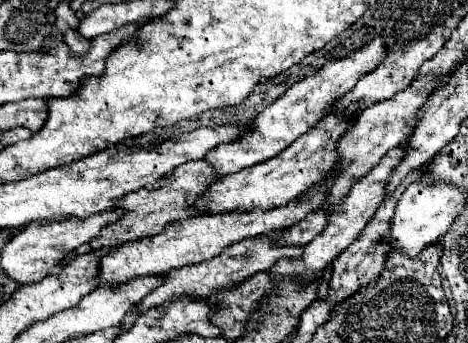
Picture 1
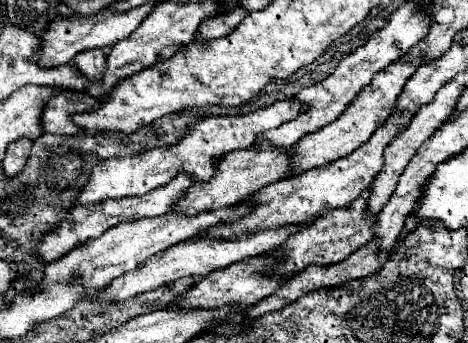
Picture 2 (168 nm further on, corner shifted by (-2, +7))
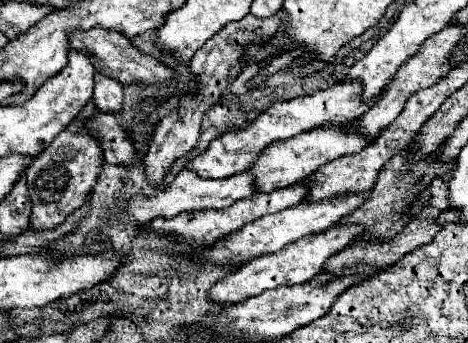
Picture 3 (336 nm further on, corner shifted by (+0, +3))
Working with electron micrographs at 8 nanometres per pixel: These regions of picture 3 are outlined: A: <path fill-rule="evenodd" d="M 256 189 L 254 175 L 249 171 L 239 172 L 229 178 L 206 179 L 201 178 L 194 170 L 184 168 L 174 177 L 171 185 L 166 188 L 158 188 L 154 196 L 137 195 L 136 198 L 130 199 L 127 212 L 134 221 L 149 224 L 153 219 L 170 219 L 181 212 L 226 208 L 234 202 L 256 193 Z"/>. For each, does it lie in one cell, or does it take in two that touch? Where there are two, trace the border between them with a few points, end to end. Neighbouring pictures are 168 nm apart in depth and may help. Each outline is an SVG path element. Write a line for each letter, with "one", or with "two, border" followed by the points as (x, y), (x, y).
A: one

